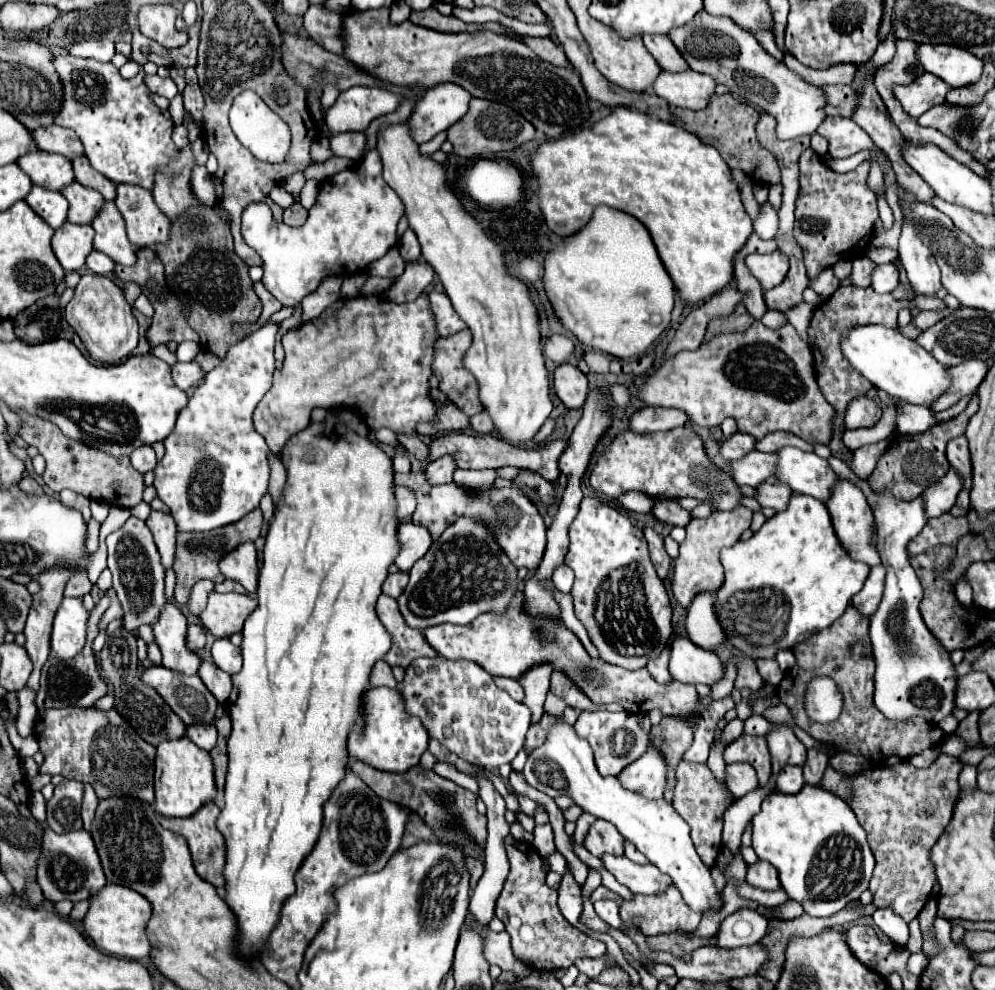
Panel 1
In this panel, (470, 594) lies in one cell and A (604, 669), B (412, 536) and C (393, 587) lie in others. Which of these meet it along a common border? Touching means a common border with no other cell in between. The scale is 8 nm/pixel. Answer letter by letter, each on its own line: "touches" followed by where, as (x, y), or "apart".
A: touches (477, 616)
B: touches (422, 557)
C: touches (406, 586)

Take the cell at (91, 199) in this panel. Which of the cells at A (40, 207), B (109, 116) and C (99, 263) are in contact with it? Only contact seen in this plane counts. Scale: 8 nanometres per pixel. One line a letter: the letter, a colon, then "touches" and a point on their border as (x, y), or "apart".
A: touches (68, 203)
B: apart
C: apart

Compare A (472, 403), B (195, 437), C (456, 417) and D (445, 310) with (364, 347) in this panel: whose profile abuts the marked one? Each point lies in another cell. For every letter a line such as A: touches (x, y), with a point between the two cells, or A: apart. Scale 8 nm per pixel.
A: touches (433, 356)
B: touches (254, 411)
C: touches (437, 414)
D: touches (434, 316)

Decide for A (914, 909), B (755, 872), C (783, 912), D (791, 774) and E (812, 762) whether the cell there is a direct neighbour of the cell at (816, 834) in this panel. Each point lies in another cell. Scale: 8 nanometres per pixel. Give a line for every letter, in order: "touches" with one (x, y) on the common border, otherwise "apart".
A: touches (866, 840)
B: touches (774, 868)
C: touches (798, 903)
D: touches (790, 793)
E: touches (812, 784)

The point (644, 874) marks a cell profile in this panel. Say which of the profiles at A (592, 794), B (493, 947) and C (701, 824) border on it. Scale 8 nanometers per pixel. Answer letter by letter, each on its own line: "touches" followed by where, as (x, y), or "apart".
A: touches (662, 872)
B: apart
C: apart

